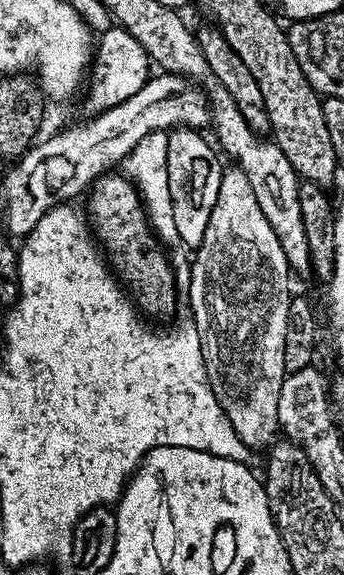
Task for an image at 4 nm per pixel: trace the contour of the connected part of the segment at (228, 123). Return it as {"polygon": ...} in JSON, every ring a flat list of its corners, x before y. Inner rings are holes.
{"polygon":[[211,80,208,86,209,108,213,117,212,132,218,136,217,144,222,144,221,152,231,157,233,164,248,175,248,183,252,183,252,191,260,209,272,223,276,237,280,239,280,247,284,247,284,255,288,259,291,270,295,274,311,272,312,258,310,255,309,235,306,232,306,215,304,203,300,199,300,178,298,173,288,163,288,155,280,151,273,140,259,135,252,126,240,115,240,107,228,95,226,88,219,81]]}

